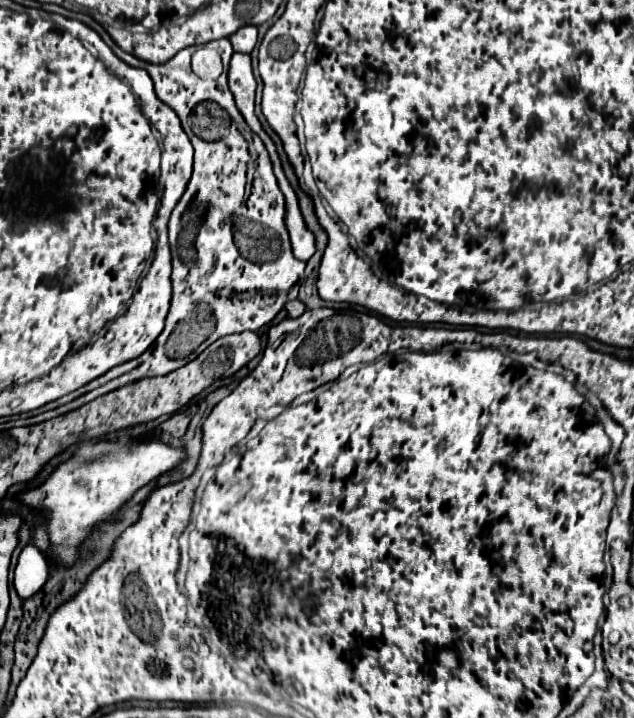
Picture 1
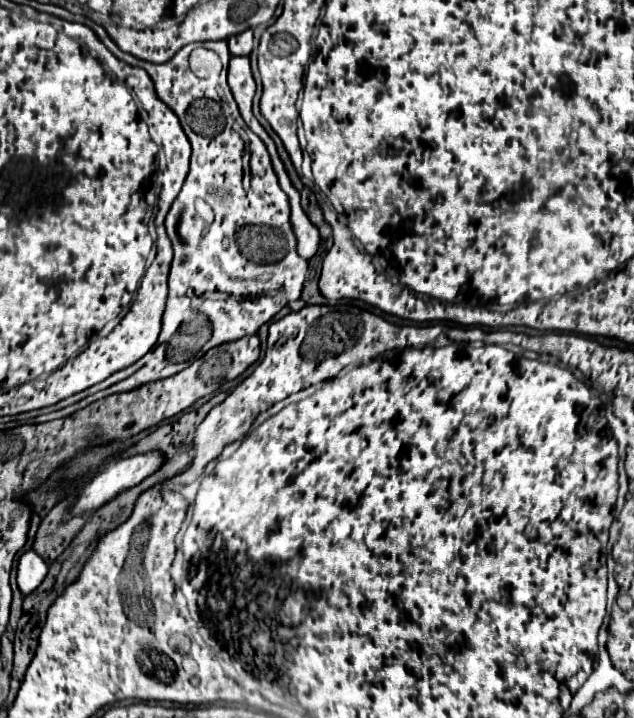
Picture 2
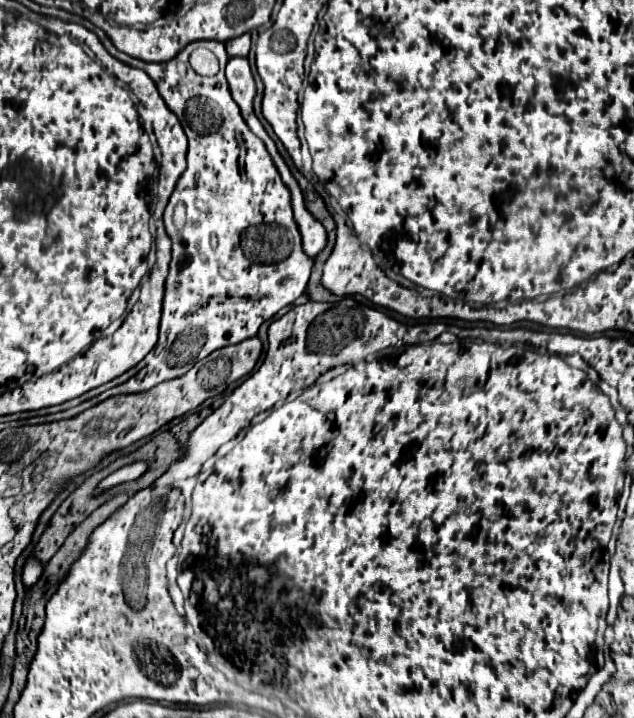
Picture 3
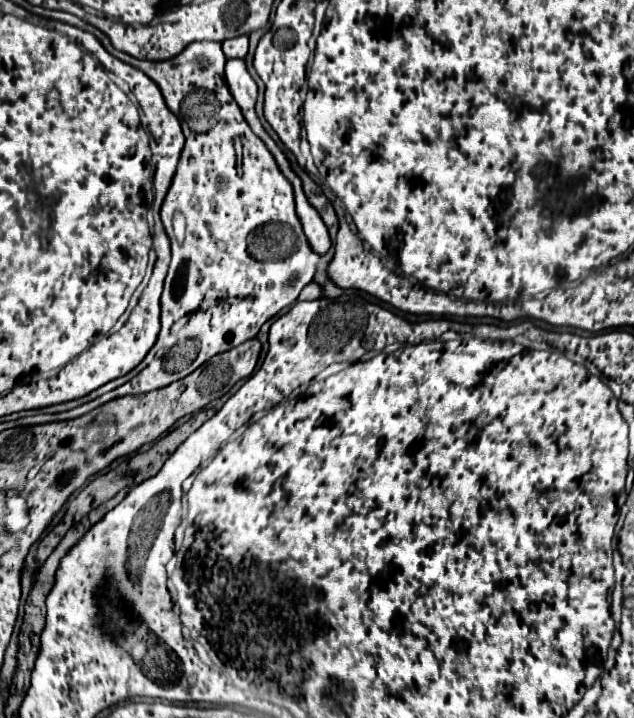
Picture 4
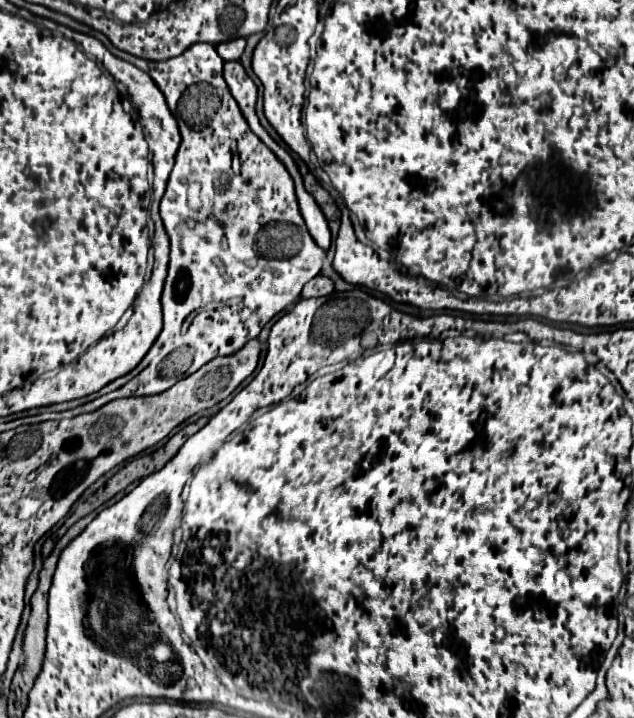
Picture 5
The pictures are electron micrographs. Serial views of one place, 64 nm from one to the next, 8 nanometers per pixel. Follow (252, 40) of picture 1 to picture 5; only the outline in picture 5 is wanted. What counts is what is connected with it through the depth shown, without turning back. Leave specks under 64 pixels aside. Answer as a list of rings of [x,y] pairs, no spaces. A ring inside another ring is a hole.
[[[246,38],[228,40],[228,42],[222,42],[222,44],[216,46],[218,54],[220,54],[224,60],[240,60],[244,48],[246,48]]]

